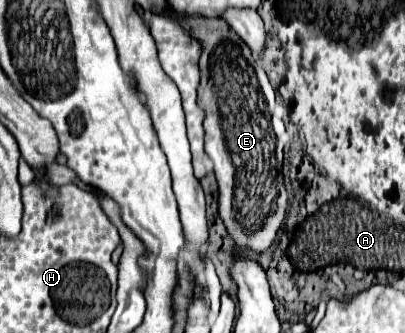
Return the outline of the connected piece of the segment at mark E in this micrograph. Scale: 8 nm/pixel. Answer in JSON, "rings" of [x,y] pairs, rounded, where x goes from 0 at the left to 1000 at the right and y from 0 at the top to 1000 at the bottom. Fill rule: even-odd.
{"rings":[[[472,51],[452,69],[462,87],[481,99],[481,111],[501,135],[501,165],[491,183],[496,207],[496,255],[491,255],[491,321],[506,327],[506,453],[526,483],[526,514],[536,532],[541,568],[541,652],[575,718],[580,748],[595,742],[625,760],[649,760],[674,742],[684,724],[684,694],[699,682],[714,634],[714,580],[699,532],[699,441],[704,429],[689,423],[689,405],[674,381],[674,321],[679,321],[679,273],[644,201],[630,189],[615,141],[580,105],[565,69],[541,57],[496,57]]]}

